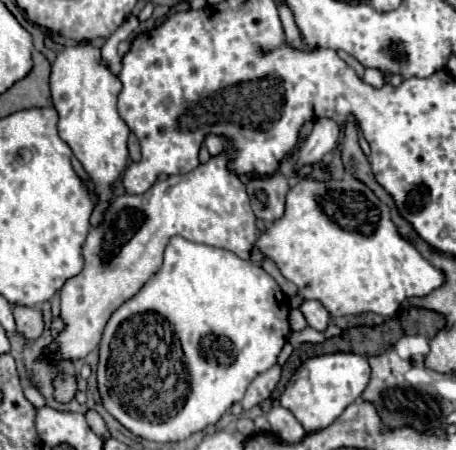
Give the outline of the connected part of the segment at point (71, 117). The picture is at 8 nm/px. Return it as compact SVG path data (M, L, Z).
M79 42L75 46L65 46L61 52L57 52L51 72L53 108L59 114L57 128L61 140L69 144L75 158L83 164L83 168L89 172L91 180L97 186L99 202L91 218L93 226L101 222L101 210L105 210L105 206L109 204L107 200L113 182L121 176L129 160L127 150L129 128L117 112L117 96L121 88L123 88L121 80L103 62L101 50L97 46L89 42Z

